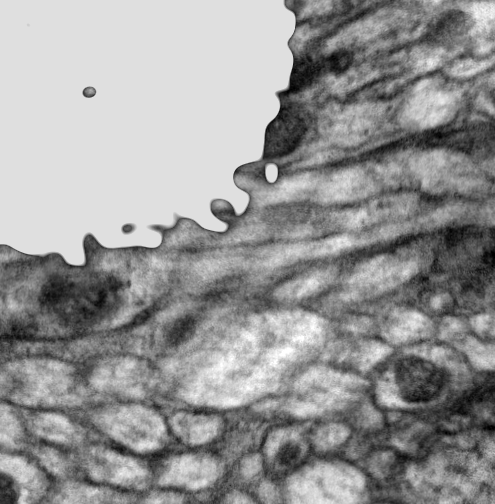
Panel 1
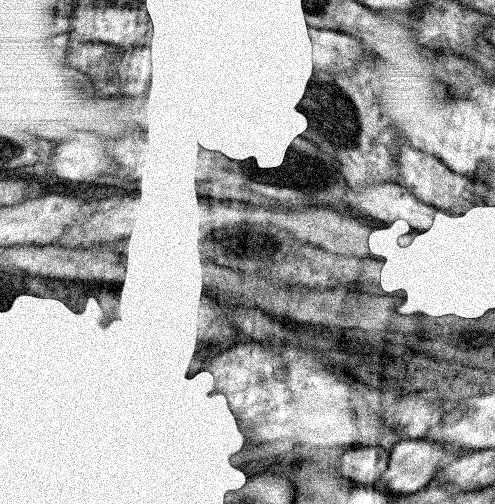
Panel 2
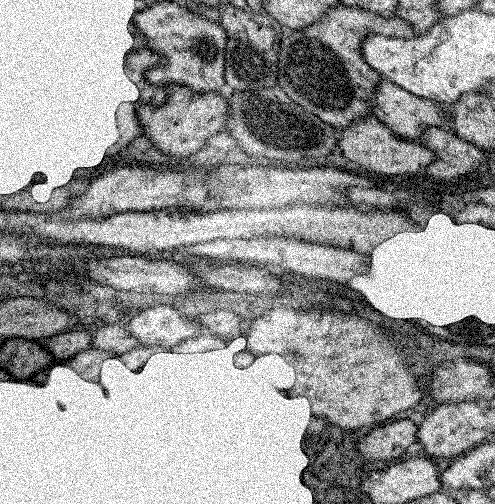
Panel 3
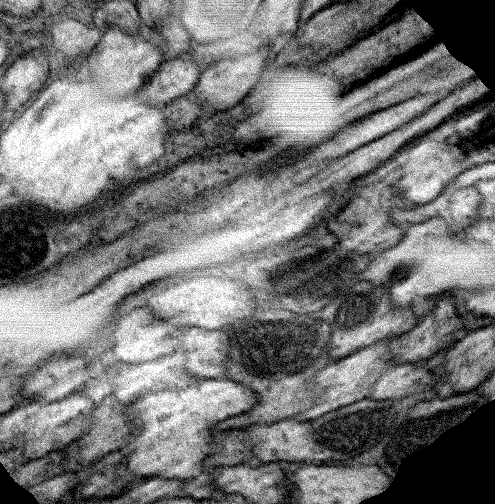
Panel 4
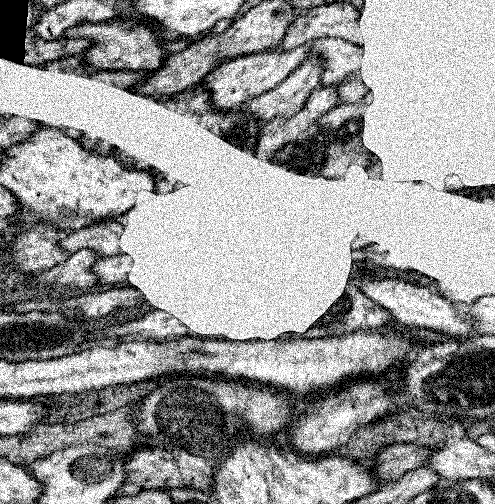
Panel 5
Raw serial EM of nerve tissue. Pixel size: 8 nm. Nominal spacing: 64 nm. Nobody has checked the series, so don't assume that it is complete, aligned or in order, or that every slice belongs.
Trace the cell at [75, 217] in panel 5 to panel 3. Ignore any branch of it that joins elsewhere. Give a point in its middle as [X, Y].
[462, 53]

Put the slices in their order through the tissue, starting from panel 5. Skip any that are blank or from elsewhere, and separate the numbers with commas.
5, 2, 1, 3, 4

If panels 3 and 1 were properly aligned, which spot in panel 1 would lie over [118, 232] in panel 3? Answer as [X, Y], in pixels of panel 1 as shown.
[414, 210]

